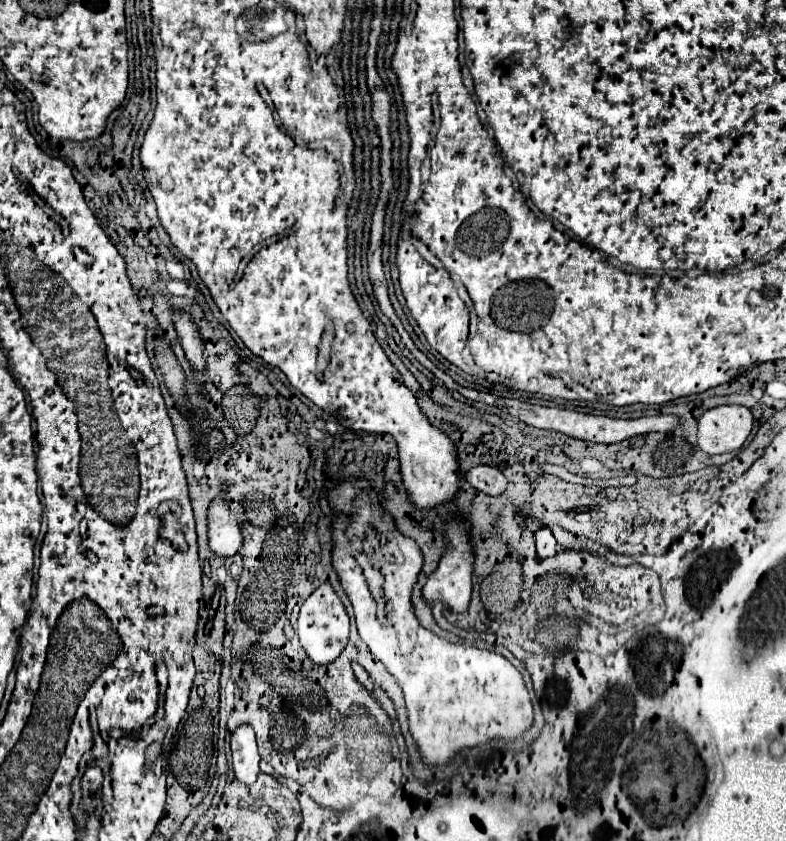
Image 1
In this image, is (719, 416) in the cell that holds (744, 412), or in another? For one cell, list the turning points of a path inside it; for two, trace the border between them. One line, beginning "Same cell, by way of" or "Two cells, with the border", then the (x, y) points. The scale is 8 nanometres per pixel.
Same cell, by way of (735, 410)

